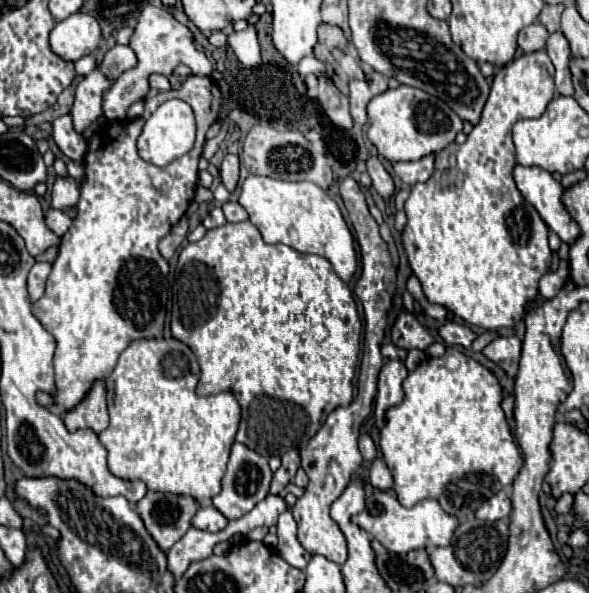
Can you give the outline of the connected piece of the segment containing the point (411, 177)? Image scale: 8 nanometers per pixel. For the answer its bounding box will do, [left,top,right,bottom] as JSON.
[394,155,434,185]

